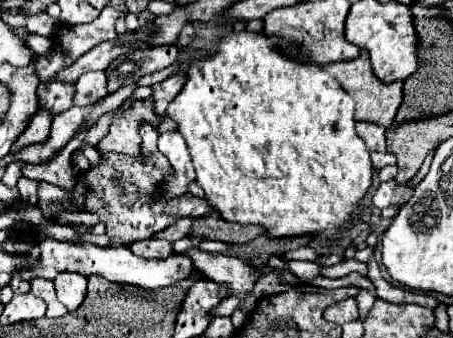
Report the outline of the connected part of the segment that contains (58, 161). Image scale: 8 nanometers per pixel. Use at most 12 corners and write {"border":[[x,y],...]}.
{"border":[[87,130],[73,136],[57,156],[41,164],[23,162],[23,176],[65,190],[77,182],[71,154]]}

